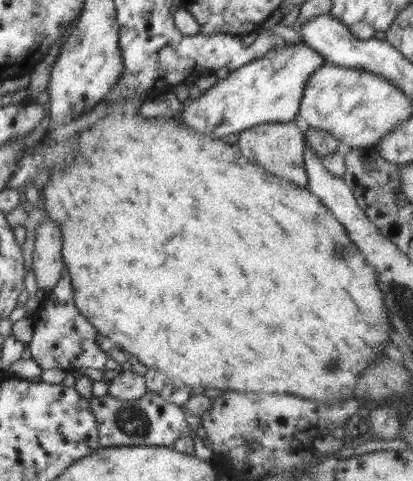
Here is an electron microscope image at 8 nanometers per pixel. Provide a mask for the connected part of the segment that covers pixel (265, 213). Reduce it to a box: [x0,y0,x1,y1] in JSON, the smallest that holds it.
[42,113,390,400]

